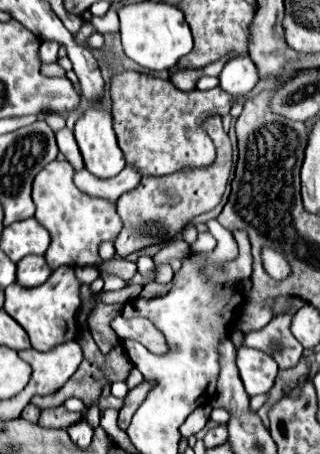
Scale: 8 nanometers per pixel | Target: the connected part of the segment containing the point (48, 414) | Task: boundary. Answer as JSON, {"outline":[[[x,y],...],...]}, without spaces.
{"outline":[[[56,407],[52,411],[42,411],[38,425],[48,427],[48,429],[68,429],[70,425],[74,425],[82,419],[84,419],[84,411],[82,413],[68,413],[64,407]]]}

